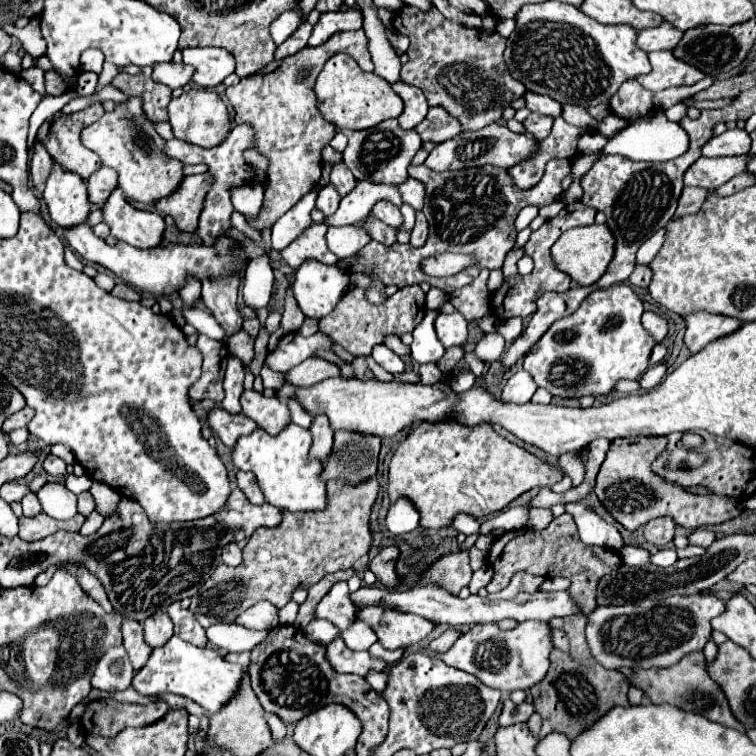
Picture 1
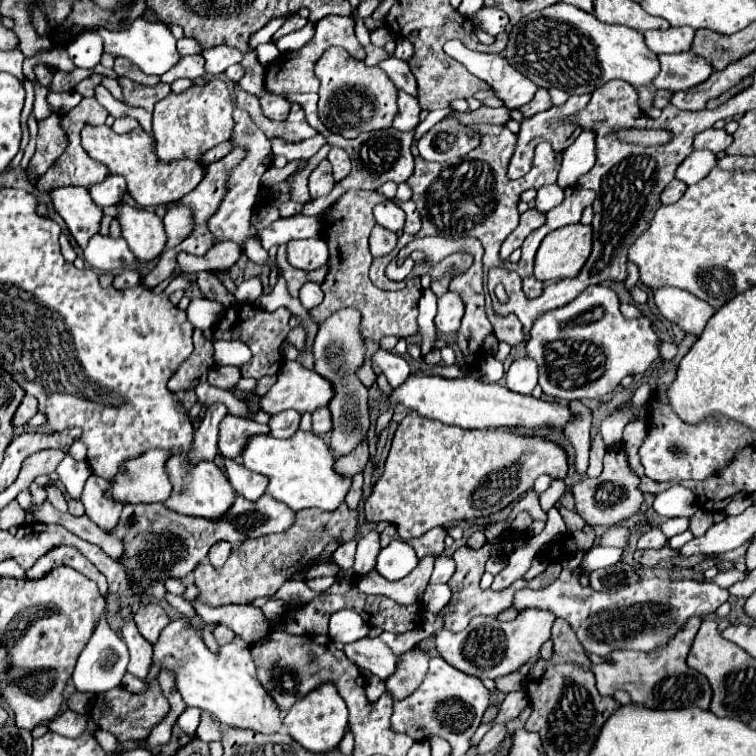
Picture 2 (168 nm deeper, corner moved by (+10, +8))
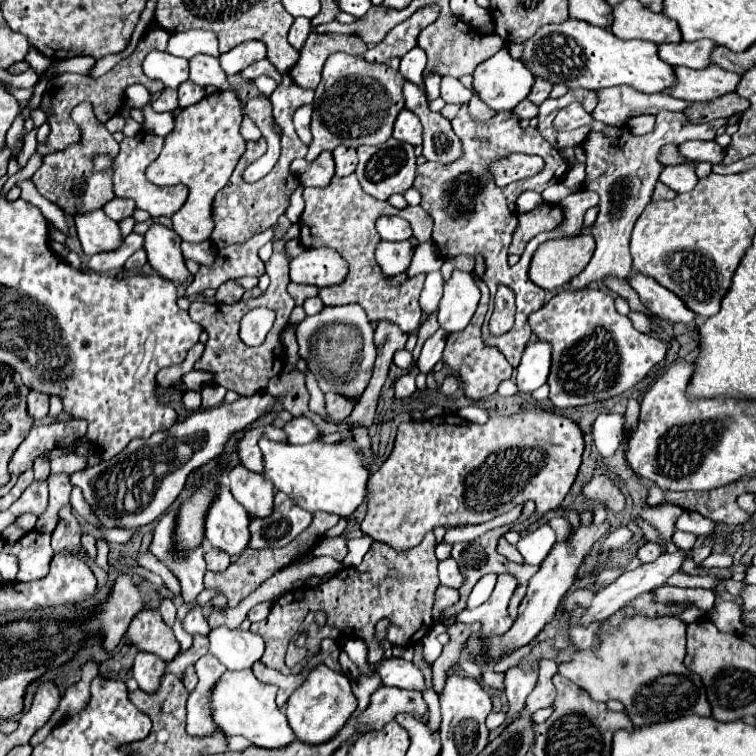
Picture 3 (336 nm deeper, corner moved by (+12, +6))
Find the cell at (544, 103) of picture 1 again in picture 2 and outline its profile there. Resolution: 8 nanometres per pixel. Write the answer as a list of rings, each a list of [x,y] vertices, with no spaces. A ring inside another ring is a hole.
[[[448,41],[444,45],[444,51],[466,65],[466,69],[486,81],[496,95],[504,101],[504,107],[516,109],[532,101],[538,87],[526,79],[522,73],[518,73],[502,55],[490,55],[490,53],[476,53],[466,49],[460,41]]]

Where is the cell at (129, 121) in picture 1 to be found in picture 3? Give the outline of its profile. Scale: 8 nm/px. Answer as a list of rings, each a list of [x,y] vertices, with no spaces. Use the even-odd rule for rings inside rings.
[[[140,131],[138,135],[130,137],[130,139],[124,139],[120,143],[120,153],[118,157],[114,159],[114,163],[110,161],[108,155],[98,155],[96,157],[96,169],[98,171],[104,171],[108,169],[110,165],[114,167],[114,193],[116,197],[128,197],[128,199],[134,199],[136,207],[138,209],[144,209],[148,211],[154,219],[158,217],[172,217],[186,201],[188,197],[188,187],[186,185],[172,185],[172,187],[158,187],[154,183],[150,183],[146,179],[146,167],[158,159],[160,151],[164,147],[164,139],[154,135],[154,133],[148,133],[148,131]]]

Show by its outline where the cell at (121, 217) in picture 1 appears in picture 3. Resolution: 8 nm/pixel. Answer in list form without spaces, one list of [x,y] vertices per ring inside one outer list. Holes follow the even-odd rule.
[[[154,223],[144,237],[146,237],[144,249],[148,253],[148,263],[152,265],[152,269],[164,279],[170,279],[174,283],[188,281],[190,273],[184,265],[180,235],[176,235],[172,229],[160,223]]]

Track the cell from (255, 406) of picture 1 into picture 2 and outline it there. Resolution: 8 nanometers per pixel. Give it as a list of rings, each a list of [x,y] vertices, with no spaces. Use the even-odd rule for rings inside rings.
[[[294,409],[274,413],[274,415],[270,415],[270,421],[268,421],[270,435],[276,439],[286,439],[286,437],[294,435],[294,431],[298,429],[298,423],[300,423],[300,413]]]

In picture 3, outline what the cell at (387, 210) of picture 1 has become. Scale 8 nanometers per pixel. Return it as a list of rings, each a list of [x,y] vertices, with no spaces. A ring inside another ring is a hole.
[[[380,217],[376,229],[384,241],[406,241],[412,239],[412,227],[400,217]]]

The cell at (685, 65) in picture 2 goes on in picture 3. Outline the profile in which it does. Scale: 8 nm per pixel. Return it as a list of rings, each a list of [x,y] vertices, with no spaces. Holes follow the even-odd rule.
[[[712,65],[704,71],[696,71],[696,69],[688,69],[688,67],[676,67],[674,71],[678,77],[678,83],[668,93],[672,97],[684,99],[688,103],[712,101],[722,95],[736,93],[738,83],[742,79],[742,75],[728,73],[716,65]]]

